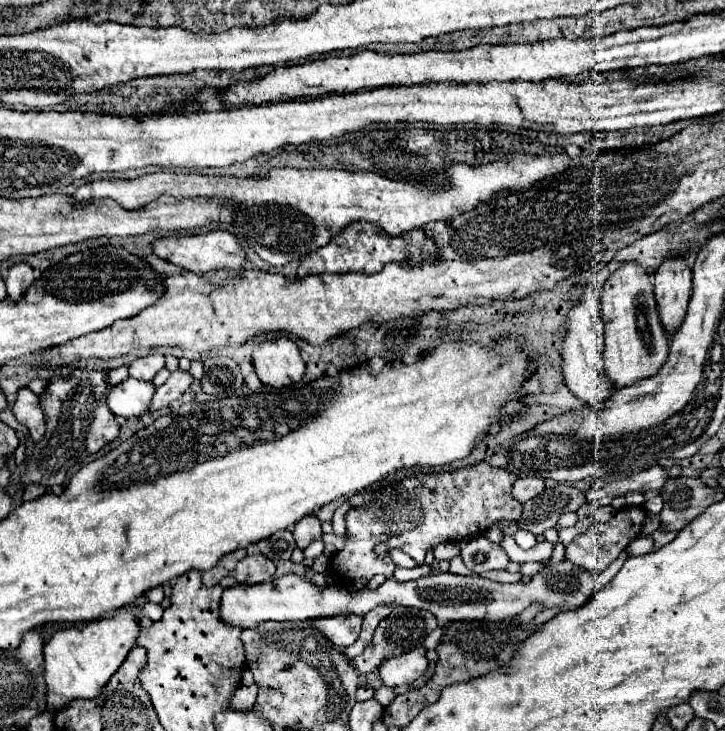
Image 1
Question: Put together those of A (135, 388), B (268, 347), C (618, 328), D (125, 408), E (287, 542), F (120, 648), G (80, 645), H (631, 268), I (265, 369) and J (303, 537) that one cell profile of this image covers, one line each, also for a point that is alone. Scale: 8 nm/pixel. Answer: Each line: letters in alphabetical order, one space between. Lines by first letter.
A D
B I
C H
E
F G
J

